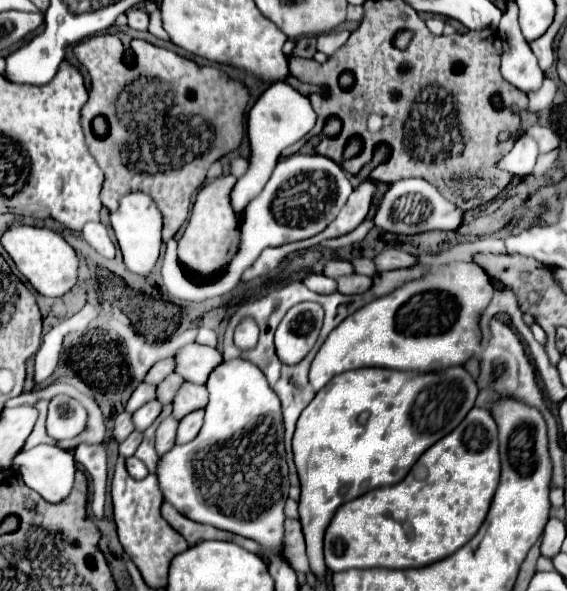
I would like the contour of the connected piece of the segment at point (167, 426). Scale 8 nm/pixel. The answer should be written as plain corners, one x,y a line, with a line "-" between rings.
172,416
162,420
162,424
158,426
158,430
156,430
156,452
160,456
164,456
176,444
176,428
178,428
178,422

